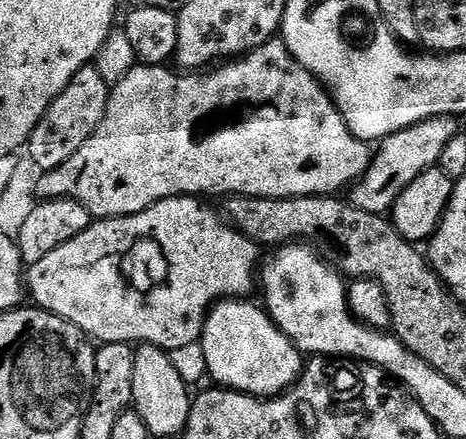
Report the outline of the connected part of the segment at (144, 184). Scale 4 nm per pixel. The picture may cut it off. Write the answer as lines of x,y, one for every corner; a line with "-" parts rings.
276,38
265,42
259,48
245,52
238,58
220,63
202,74
195,70
186,72
169,67
171,66
139,64
131,68
129,74
125,74
125,78
121,78
113,85
107,97
105,114
101,118
97,130
93,130
93,134
85,142
85,146
81,146
81,150
77,150
77,154
73,154
73,158
69,158
69,162
61,162
61,166
44,172
38,177
40,180
35,184
35,192
39,195
40,201
76,200
81,206
85,206
85,210
89,210
91,217
110,220
117,216
132,216
157,202
168,200
171,196
196,198
252,196
253,198
273,198
274,200
294,196
334,196
342,193
342,188
350,189
359,177
365,175
367,167
371,165
372,145
366,140
359,140
351,133
326,88
291,58
291,52
282,39

